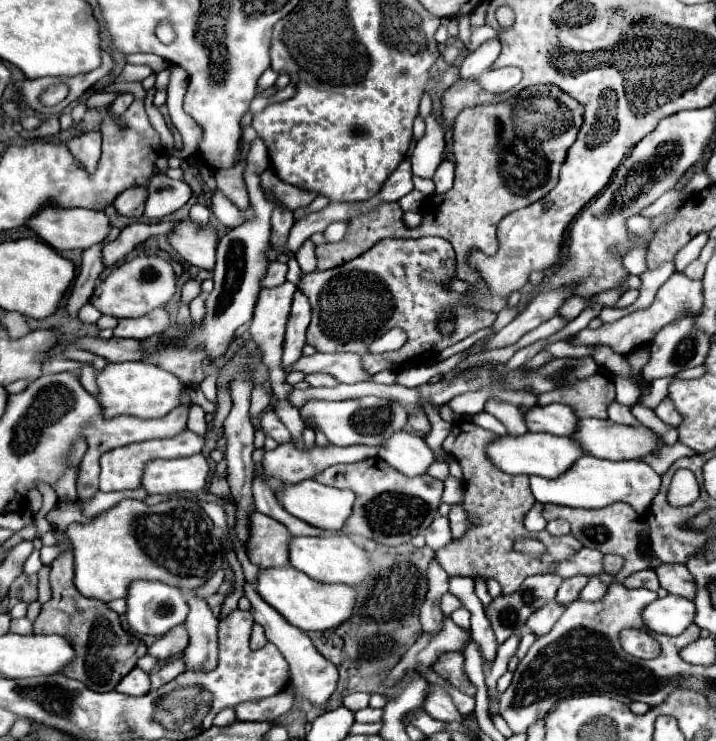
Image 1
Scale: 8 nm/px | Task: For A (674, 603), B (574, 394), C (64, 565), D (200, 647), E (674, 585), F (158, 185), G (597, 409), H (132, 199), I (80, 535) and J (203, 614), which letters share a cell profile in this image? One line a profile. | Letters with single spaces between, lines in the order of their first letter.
A
B G
C
D J
E
F
H
I

